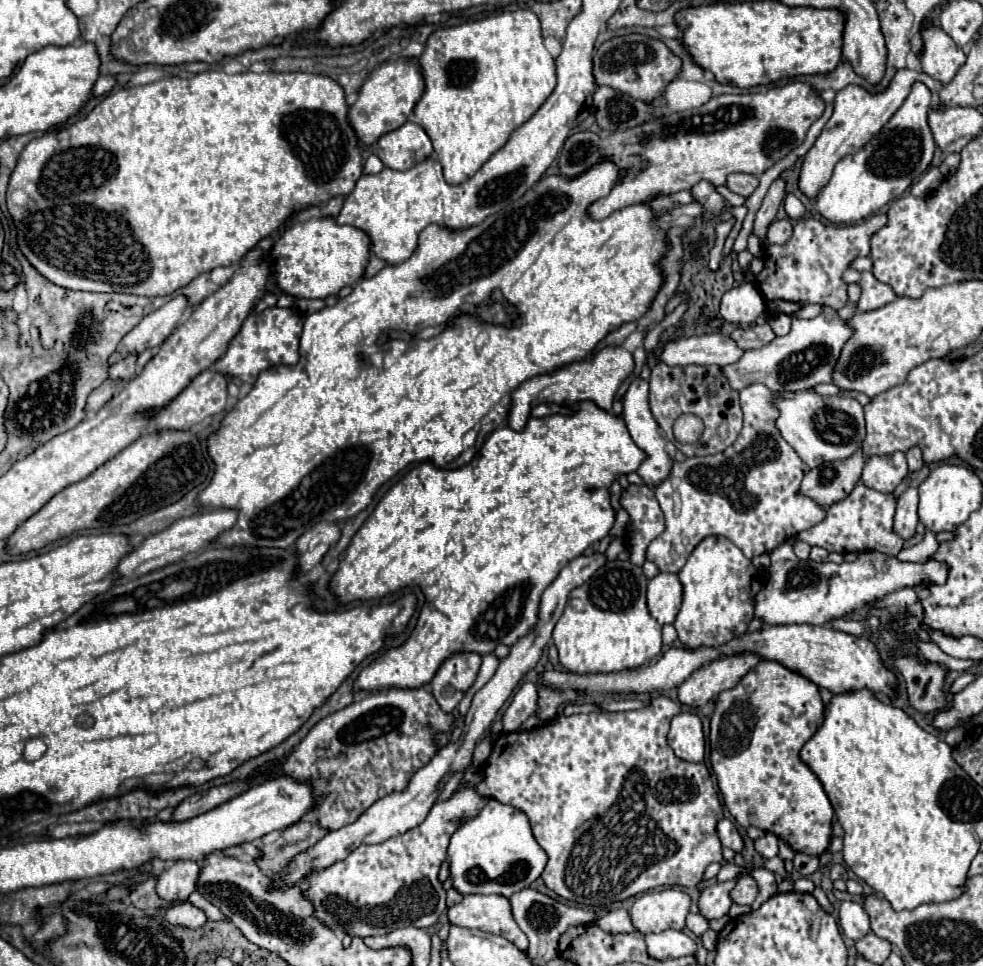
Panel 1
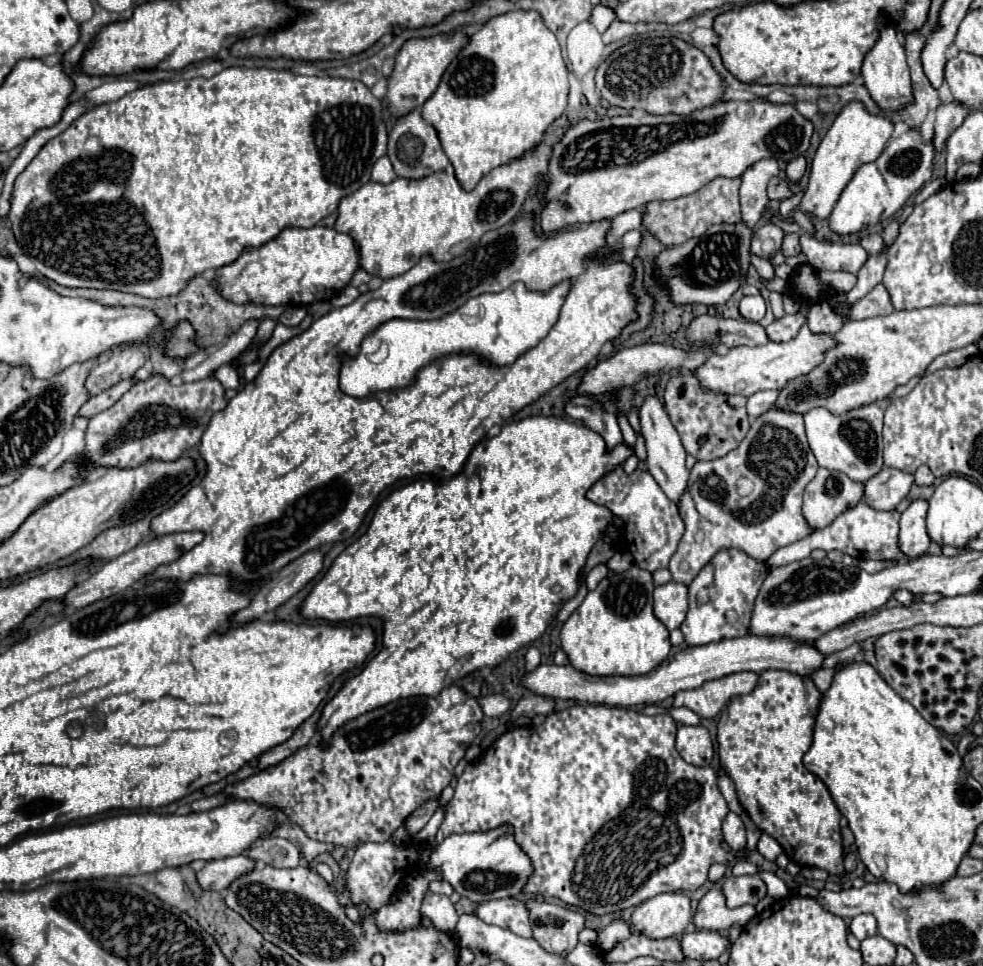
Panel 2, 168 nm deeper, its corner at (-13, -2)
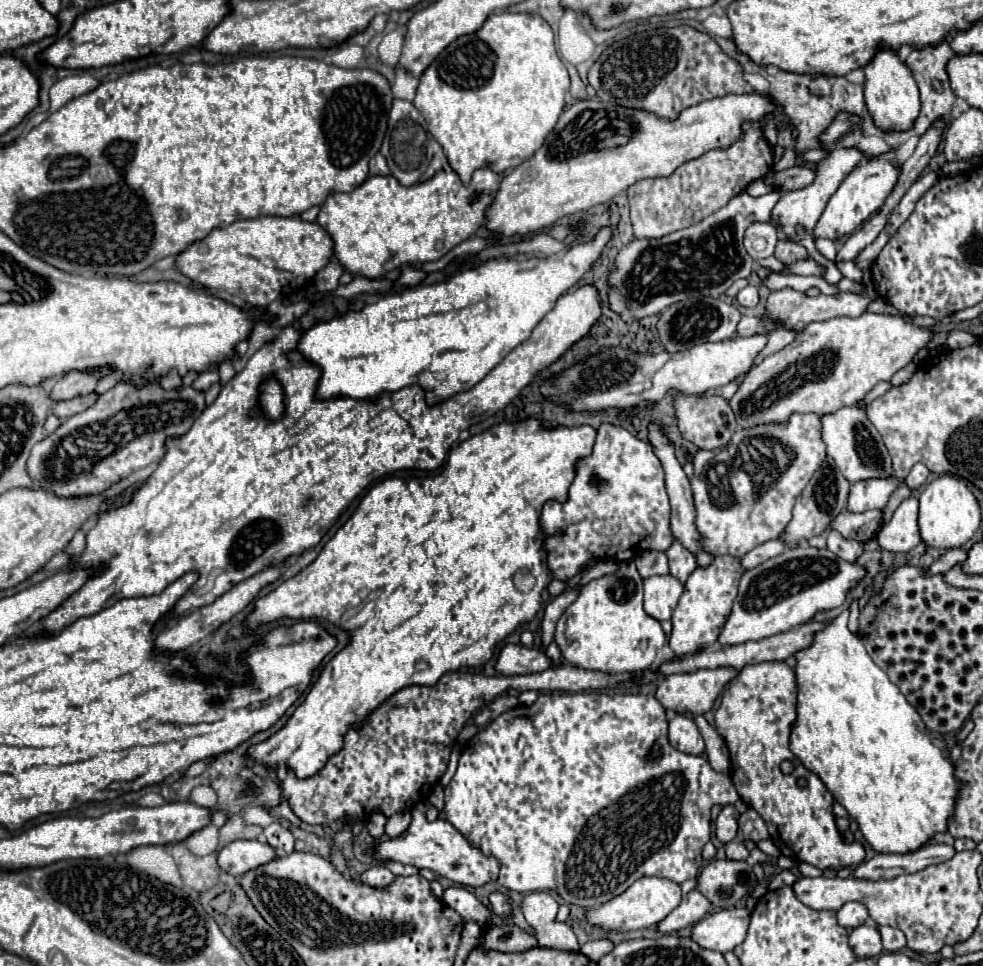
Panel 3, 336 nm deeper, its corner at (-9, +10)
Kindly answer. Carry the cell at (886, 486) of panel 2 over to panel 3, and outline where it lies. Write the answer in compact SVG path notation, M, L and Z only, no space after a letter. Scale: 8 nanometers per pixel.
M895 475L879 477L879 479L865 479L851 485L849 493L849 511L861 513L867 509L883 509L891 497L891 493L899 487L899 479Z

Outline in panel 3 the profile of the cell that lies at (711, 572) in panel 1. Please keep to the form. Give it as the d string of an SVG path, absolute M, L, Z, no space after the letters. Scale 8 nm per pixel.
M721 555L707 567L697 567L685 581L685 591L673 611L671 623L673 631L669 637L669 647L675 655L693 655L717 643L727 617L731 615L733 601L737 597L737 587L745 569L739 557Z

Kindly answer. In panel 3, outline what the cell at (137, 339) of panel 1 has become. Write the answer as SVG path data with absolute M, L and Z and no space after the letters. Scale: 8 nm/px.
M111 365L89 369L89 371L69 371L63 377L59 377L57 383L51 387L53 399L63 401L63 399L71 399L71 397L77 397L77 395L93 393L99 379L107 377L109 373L113 373Z

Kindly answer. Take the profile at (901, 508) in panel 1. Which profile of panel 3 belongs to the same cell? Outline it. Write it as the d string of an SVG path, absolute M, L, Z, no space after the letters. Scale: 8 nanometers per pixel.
M915 497L905 499L895 509L891 521L879 529L877 533L879 547L891 553L903 553L917 547L921 543L917 511L919 511L919 499Z

